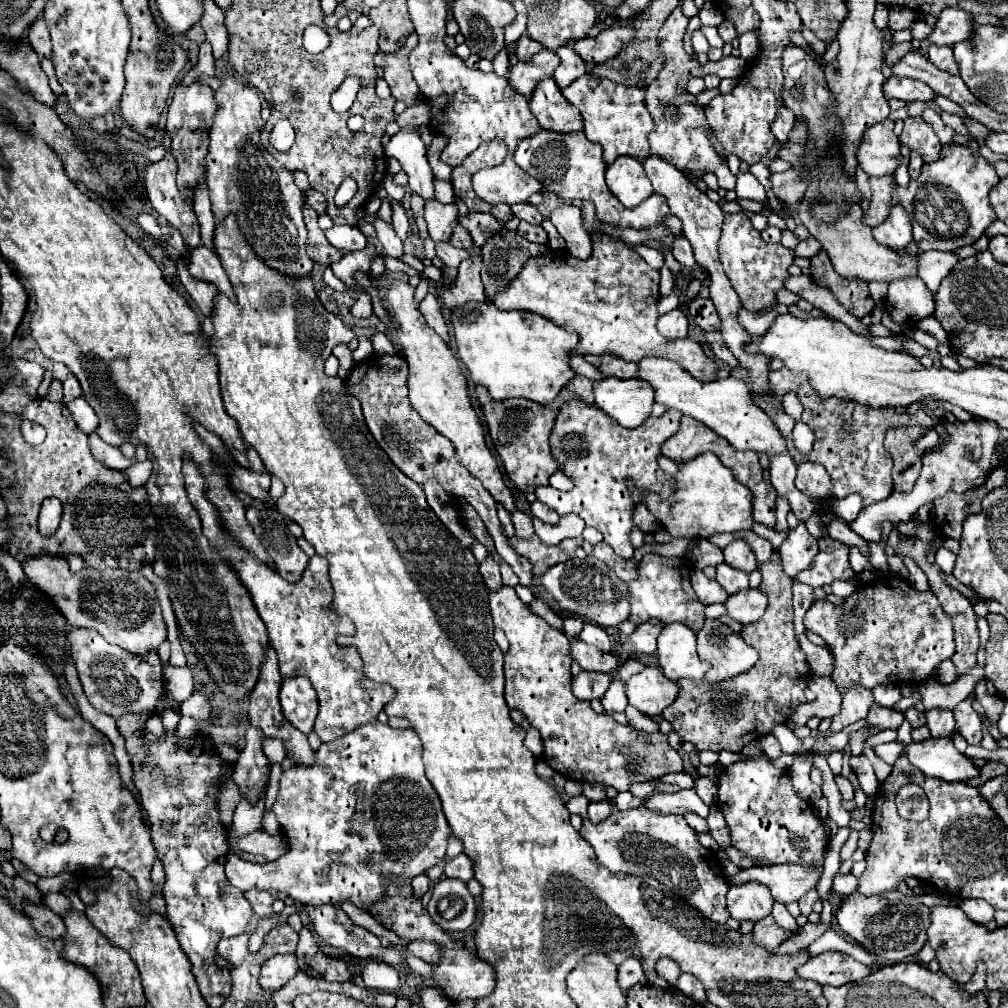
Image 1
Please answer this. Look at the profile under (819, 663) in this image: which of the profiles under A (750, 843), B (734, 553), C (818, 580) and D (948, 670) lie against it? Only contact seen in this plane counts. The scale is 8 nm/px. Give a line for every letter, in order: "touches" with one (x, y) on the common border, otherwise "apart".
A: apart
B: apart
C: apart
D: apart

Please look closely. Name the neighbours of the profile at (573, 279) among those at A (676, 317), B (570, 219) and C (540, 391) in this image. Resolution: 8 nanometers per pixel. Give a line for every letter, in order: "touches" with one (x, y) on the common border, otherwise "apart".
A: touches (664, 335)
B: touches (585, 258)
C: touches (543, 317)

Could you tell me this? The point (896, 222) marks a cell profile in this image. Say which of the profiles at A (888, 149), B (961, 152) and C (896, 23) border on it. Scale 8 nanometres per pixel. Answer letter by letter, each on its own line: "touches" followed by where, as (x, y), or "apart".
A: apart
B: touches (905, 211)
C: apart

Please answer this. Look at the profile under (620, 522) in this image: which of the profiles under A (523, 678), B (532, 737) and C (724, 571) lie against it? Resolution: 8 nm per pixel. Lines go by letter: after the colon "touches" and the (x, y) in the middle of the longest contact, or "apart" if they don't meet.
A: apart
B: apart
C: apart

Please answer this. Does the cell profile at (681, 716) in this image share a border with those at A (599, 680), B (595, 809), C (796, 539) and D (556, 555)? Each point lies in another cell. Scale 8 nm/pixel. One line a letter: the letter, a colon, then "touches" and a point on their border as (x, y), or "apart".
A: apart
B: apart
C: touches (782, 567)
D: apart

